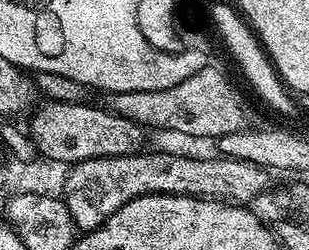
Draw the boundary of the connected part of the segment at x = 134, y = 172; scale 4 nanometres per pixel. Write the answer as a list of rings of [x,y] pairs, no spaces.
[[[123,154],[114,158],[91,158],[67,171],[63,199],[77,231],[97,230],[122,204],[147,194],[189,194],[191,198],[218,198],[237,204],[252,201],[268,186],[269,171],[242,160],[211,156],[187,158],[184,154]]]

